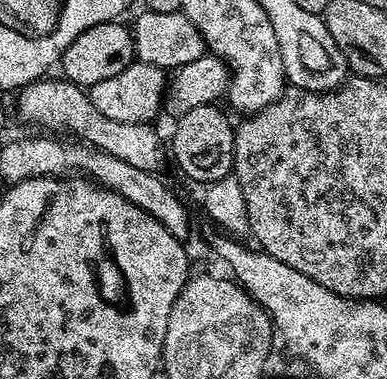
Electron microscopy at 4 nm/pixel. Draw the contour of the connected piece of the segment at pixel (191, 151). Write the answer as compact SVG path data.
M213 104L210 106L203 106L202 108L190 108L190 112L186 112L185 114L179 115L175 119L176 127L172 130L172 146L170 142L170 158L176 161L176 166L181 170L182 173L185 174L186 177L189 178L192 182L200 182L199 184L207 184L209 182L213 182L214 180L222 180L226 177L226 175L232 173L232 157L234 156L234 126L233 123L228 123L228 118L226 115L220 111L221 107L219 105Z

